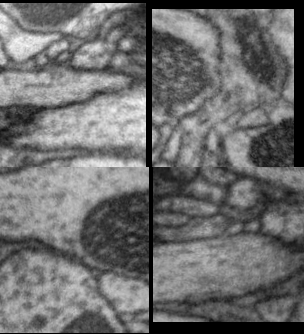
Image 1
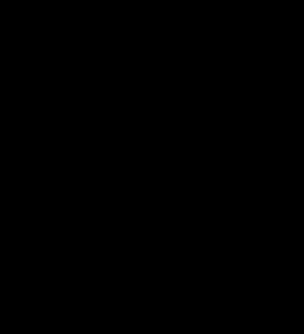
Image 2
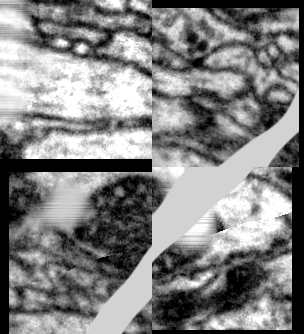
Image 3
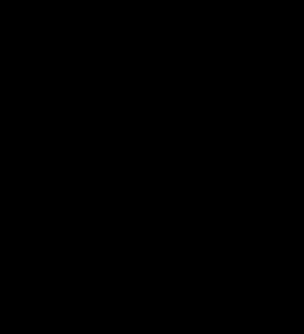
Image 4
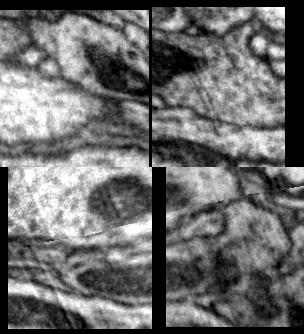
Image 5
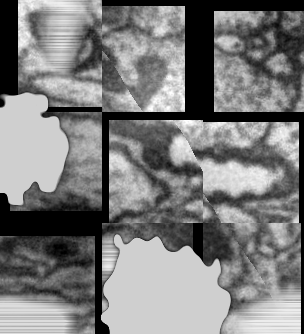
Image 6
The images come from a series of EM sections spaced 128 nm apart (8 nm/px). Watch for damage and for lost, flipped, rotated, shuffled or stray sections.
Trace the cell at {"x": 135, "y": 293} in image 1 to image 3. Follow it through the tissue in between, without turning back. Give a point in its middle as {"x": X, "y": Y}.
{"x": 187, "y": 284}

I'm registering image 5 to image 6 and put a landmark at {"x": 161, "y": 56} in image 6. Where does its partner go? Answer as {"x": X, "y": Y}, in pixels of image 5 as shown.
{"x": 205, "y": 55}

